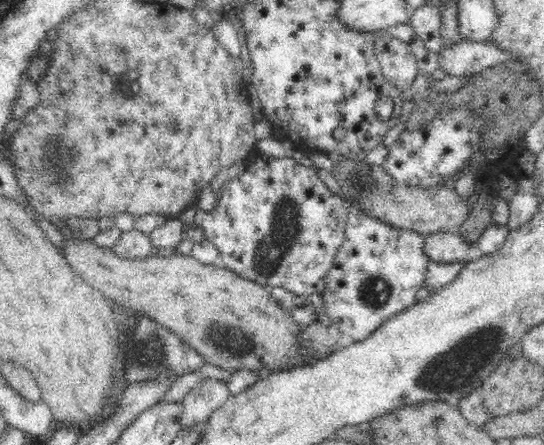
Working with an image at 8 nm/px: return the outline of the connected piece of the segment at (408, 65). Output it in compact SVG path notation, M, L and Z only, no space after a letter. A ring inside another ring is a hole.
M388 33L375 41L374 49L385 79L401 92L411 88L419 70L415 56L411 56L410 45L399 42L399 39Z

